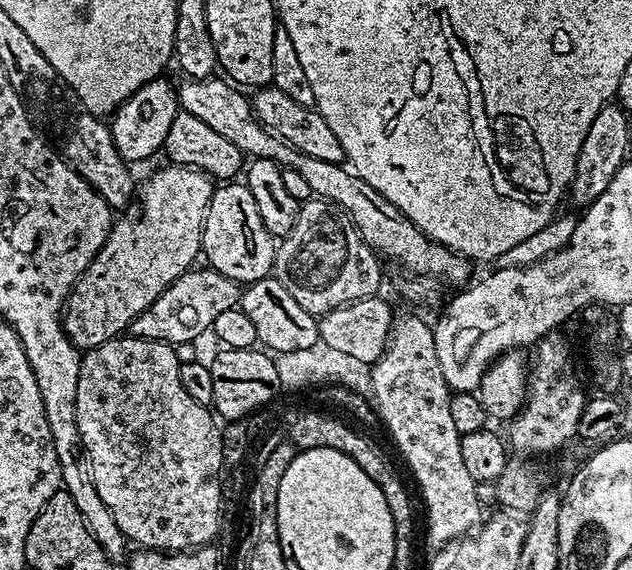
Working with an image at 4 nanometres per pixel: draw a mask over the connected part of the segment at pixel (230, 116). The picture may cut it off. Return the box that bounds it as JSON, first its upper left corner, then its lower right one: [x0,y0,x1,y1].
[176,75,471,287]

